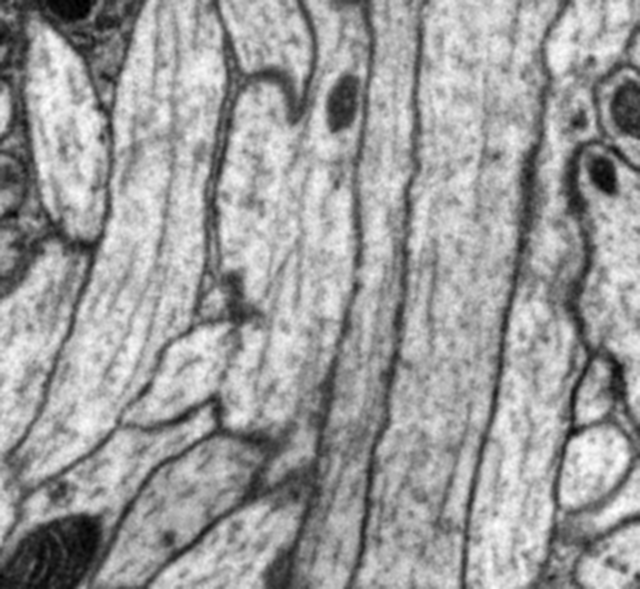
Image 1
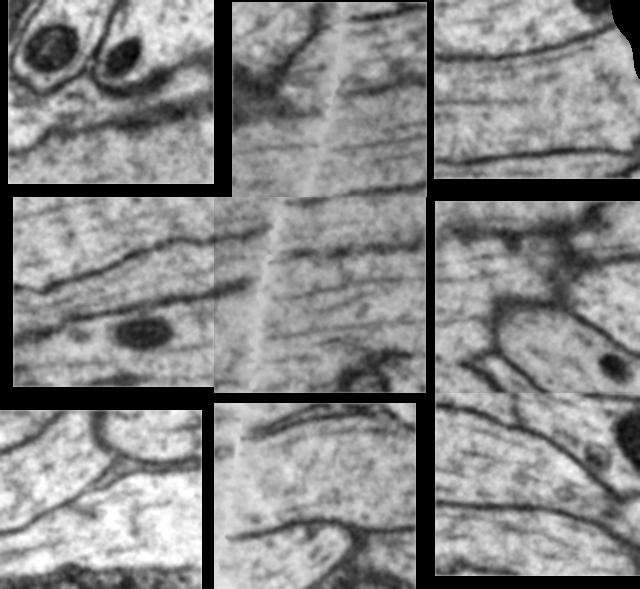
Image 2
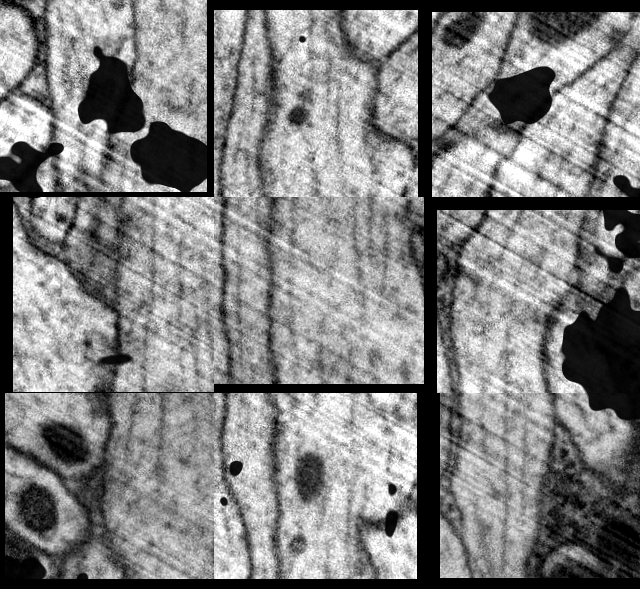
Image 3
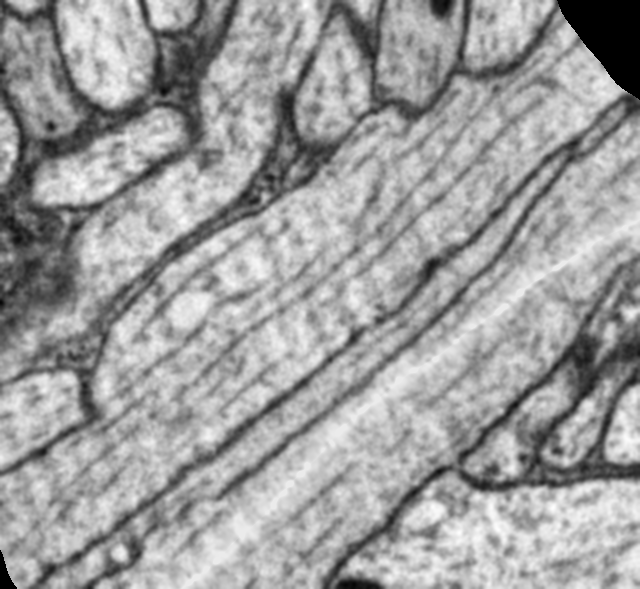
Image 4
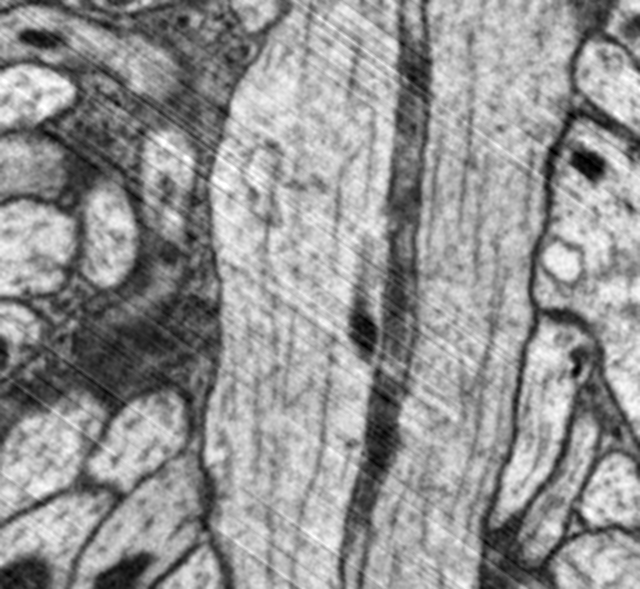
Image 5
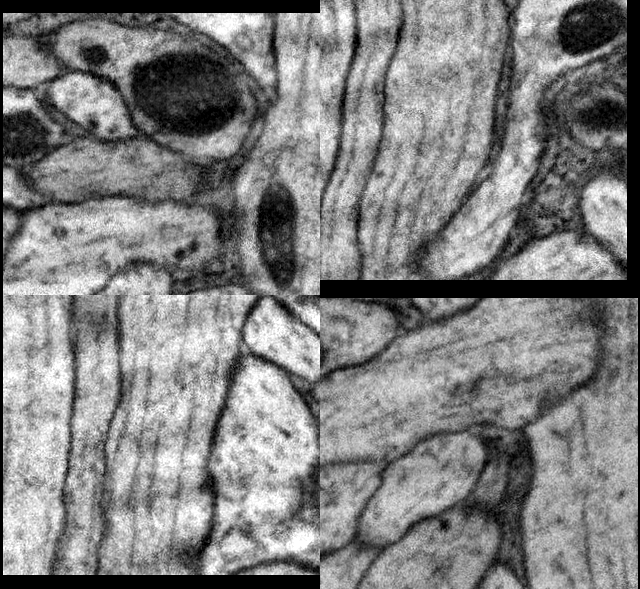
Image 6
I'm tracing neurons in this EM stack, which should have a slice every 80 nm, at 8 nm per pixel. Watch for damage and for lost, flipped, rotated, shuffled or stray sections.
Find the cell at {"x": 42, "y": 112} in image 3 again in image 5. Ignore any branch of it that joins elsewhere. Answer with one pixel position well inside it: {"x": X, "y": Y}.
{"x": 615, "y": 497}

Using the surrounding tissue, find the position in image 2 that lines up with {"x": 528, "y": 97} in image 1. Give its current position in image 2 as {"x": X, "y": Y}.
{"x": 74, "y": 152}

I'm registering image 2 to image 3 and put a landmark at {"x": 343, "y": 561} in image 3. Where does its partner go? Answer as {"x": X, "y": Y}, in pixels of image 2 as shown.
{"x": 67, "y": 381}

